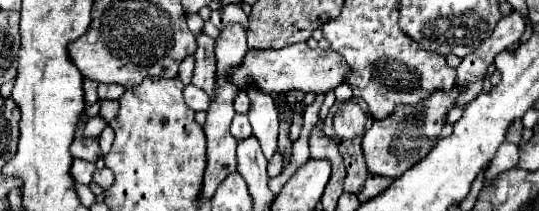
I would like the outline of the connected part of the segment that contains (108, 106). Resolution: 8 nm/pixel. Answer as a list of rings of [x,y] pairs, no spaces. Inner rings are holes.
[[[101,99],[99,103],[101,103],[99,117],[103,117],[103,121],[109,123],[109,121],[117,115],[117,111],[119,111],[119,103],[117,103],[117,101],[109,101],[109,99]]]

